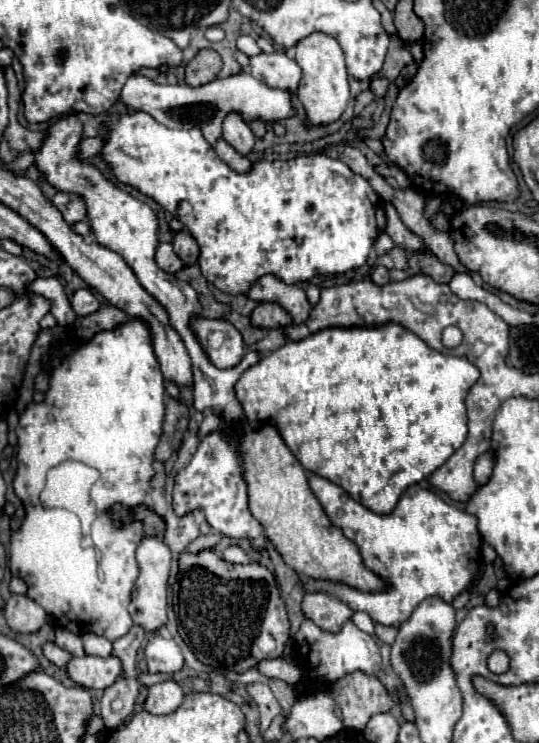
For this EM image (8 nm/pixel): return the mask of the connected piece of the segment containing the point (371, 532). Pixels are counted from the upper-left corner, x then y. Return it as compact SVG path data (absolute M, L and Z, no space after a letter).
M308 474L308 478L310 488L324 506L328 518L338 524L350 540L358 544L366 568L370 568L382 580L390 582L392 590L372 594L354 590L342 582L322 580L308 580L304 584L306 590L328 592L348 604L354 612L362 610L374 622L398 628L410 618L414 608L424 598L440 596L442 600L452 602L462 590L472 586L474 574L478 570L478 560L482 562L482 556L478 556L482 538L472 514L446 504L438 494L430 490L410 486L398 500L396 508L390 514L380 516L348 498L340 486L314 474Z

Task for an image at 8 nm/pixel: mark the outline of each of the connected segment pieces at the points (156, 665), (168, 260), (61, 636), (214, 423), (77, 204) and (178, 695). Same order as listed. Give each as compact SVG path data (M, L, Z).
M158 632L152 634L144 654L146 654L146 660L148 660L150 674L156 674L156 672L174 674L184 666L184 658L182 658L178 644L172 638L160 636Z
M160 244L158 252L156 252L156 264L166 270L166 272L178 272L184 262L176 256L176 252L172 250L172 244Z
M62 626L56 628L56 638L54 638L54 642L56 642L60 648L68 650L72 656L84 656L84 654L86 654L86 652L84 652L84 646L82 646L82 638L80 638L78 634L62 628Z
M208 414L208 416L202 420L198 434L200 434L200 436L206 436L206 434L210 434L212 430L220 430L220 428L224 428L222 422L220 422L220 416L216 416L216 414Z
M56 192L50 202L58 208L58 212L62 214L62 218L64 218L68 224L86 220L86 206L84 206L84 202L82 202L76 194Z
M174 680L158 682L148 688L148 698L144 704L144 710L152 714L172 714L184 700L184 692L180 684Z

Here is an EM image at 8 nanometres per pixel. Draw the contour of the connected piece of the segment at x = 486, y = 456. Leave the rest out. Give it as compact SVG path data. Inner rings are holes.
M484 452L482 456L478 456L478 460L474 462L474 480L478 484L486 484L488 478L492 476L492 454L490 452Z

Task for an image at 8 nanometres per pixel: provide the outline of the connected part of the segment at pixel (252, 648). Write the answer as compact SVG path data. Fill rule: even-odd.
M200 550L198 554L190 554L190 552L182 552L180 558L180 604L178 604L178 632L182 636L182 640L192 648L192 652L196 654L196 658L216 670L234 670L234 672L246 672L250 668L254 668L260 660L264 658L276 658L278 654L282 654L280 650L274 650L272 654L264 654L260 652L260 648L256 646L256 638L260 636L260 632L268 632L270 636L274 636L276 644L286 644L288 640L288 614L286 614L286 606L282 606L282 596L280 590L276 586L276 578L274 574L264 568L262 564L254 562L254 564L230 564L226 560L220 558L220 554L216 550Z

